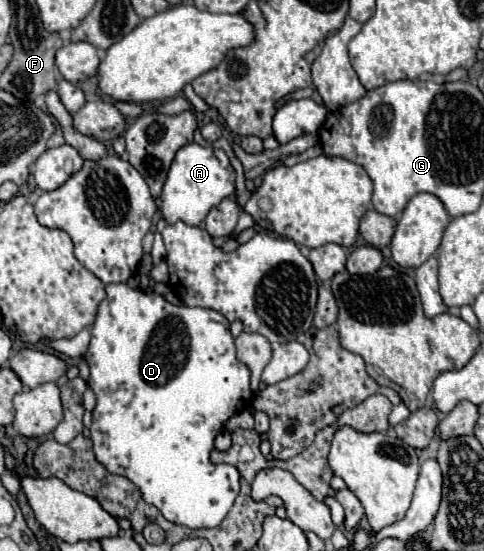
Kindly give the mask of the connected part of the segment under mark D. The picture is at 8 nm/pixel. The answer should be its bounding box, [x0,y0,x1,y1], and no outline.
[83,284,253,528]

